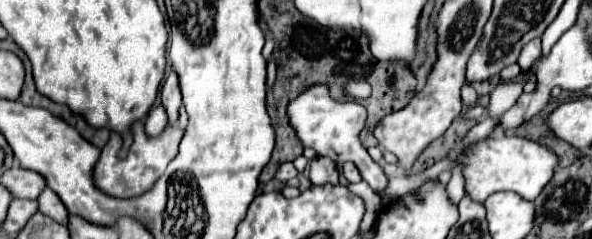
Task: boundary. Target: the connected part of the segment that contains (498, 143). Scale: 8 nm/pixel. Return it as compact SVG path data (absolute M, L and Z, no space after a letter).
M488 137L478 141L468 153L464 153L464 177L466 177L466 191L474 201L486 201L492 193L498 191L516 191L528 201L534 201L546 183L550 183L550 177L554 177L554 171L560 163L560 157L550 151L546 145L540 145L526 137Z

